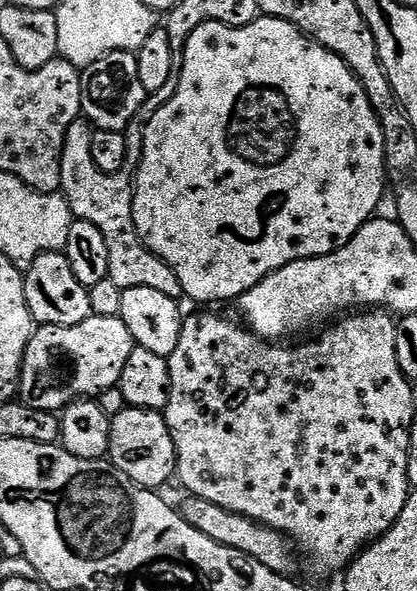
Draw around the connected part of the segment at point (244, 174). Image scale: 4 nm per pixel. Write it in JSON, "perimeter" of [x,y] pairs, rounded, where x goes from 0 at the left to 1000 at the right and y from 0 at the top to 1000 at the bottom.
{"perimeter":[[[624,29],[609,32],[607,37],[585,46],[552,46],[547,39],[518,39],[513,36],[472,42],[472,49],[463,49],[463,56],[448,66],[444,90],[439,91],[439,110],[427,122],[424,132],[429,135],[429,149],[420,152],[420,161],[403,174],[379,181],[369,195],[360,196],[355,208],[362,210],[355,215],[345,213],[341,217],[343,266],[329,276],[333,291],[321,291],[319,296],[319,321],[324,325],[324,332],[319,333],[319,374],[324,376],[329,394],[348,416],[376,435],[386,435],[386,442],[396,442],[405,448],[405,455],[415,455],[415,462],[424,462],[424,475],[434,475],[434,489],[451,508],[458,504],[470,506],[477,513],[487,513],[477,516],[535,513],[542,506],[554,506],[554,509],[571,508],[576,499],[588,497],[597,489],[616,484],[635,467],[652,465],[664,455],[674,455],[703,442],[748,438],[751,435],[770,435],[801,425],[815,425],[906,359],[899,355],[906,354],[909,342],[918,337],[918,321],[926,320],[928,301],[933,301],[928,261],[923,259],[923,225],[914,218],[914,205],[904,198],[904,191],[894,184],[894,178],[866,144],[866,137],[842,120],[839,110],[818,96],[808,96],[808,90],[779,83],[779,76],[770,76],[758,66],[746,66],[729,52],[712,49],[712,42],[657,29]]]}

